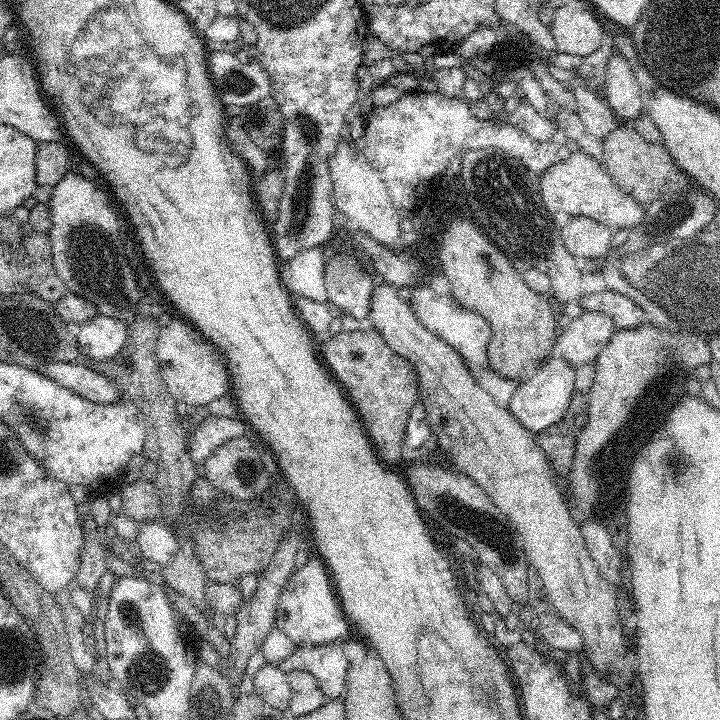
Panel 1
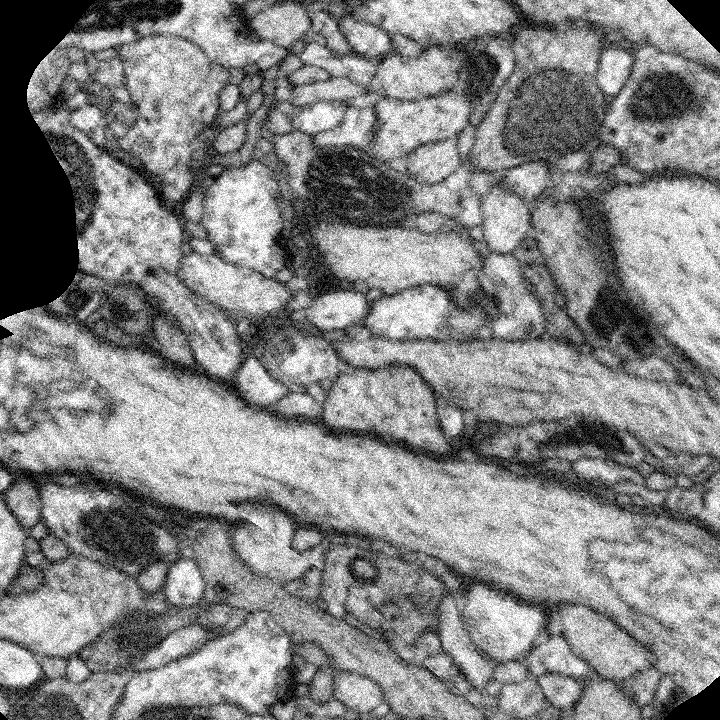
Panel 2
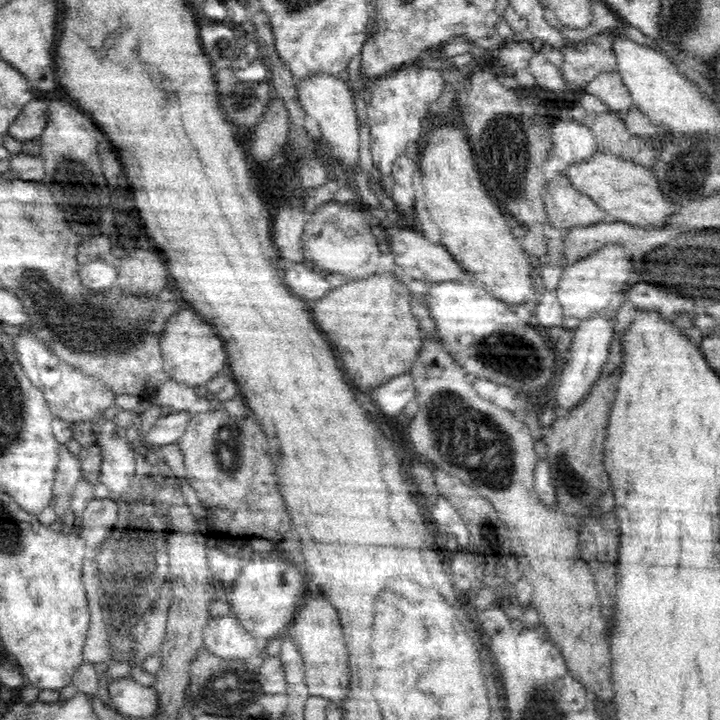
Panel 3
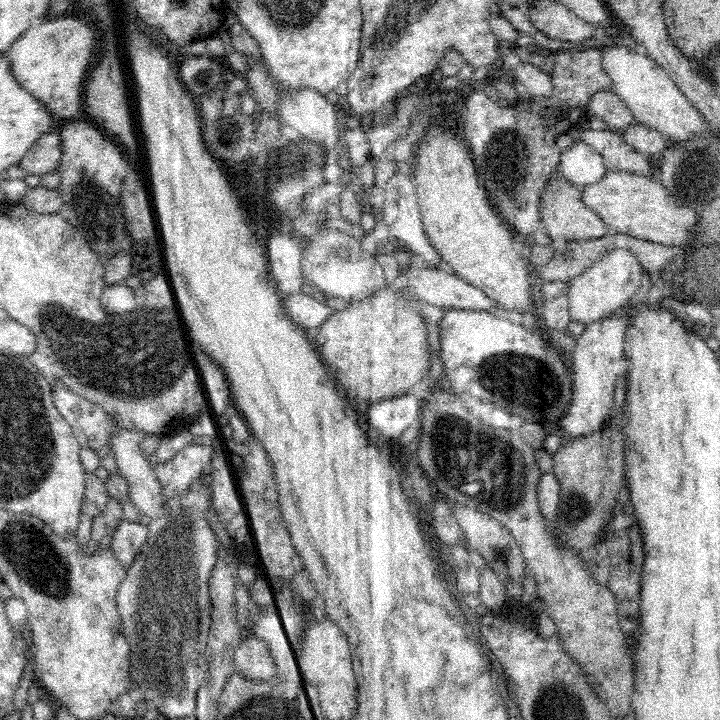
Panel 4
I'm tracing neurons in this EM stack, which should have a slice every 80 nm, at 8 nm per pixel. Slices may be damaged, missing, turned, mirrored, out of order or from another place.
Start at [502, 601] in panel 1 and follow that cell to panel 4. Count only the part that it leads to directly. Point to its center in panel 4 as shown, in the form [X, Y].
[446, 525]

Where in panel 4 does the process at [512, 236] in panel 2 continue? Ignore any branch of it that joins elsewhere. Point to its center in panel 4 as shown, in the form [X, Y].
[612, 280]

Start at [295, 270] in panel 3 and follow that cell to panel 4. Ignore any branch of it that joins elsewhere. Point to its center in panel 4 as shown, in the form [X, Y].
[306, 312]

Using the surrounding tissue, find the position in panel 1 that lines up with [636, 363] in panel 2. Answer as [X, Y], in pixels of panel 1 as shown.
[586, 520]

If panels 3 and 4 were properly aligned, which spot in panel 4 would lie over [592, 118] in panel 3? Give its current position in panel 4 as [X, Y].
[593, 135]

